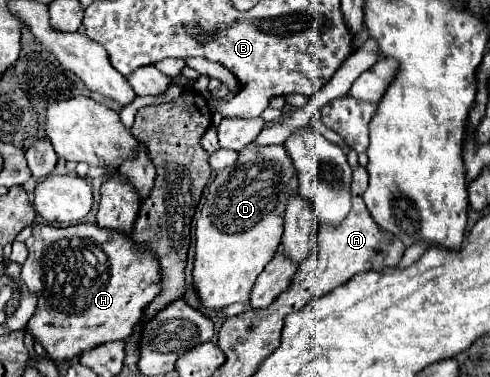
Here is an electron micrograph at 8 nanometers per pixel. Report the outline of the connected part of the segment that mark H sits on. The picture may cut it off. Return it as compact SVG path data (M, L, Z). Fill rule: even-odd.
M34 224L34 236L26 240L28 258L22 264L22 280L28 290L38 294L38 306L28 322L28 330L38 340L50 360L70 360L98 344L126 340L134 326L142 320L146 304L150 304L162 290L162 276L158 258L146 250L134 250L134 240L126 232L100 228L98 224L78 226L48 226Z

